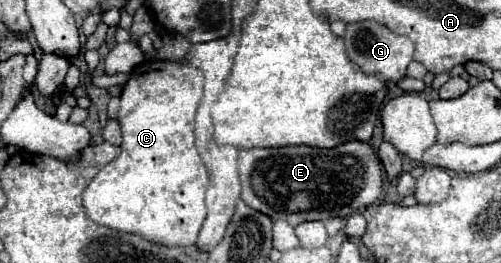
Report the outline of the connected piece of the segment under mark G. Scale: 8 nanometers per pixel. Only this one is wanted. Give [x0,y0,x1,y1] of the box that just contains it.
[346,21,414,81]

